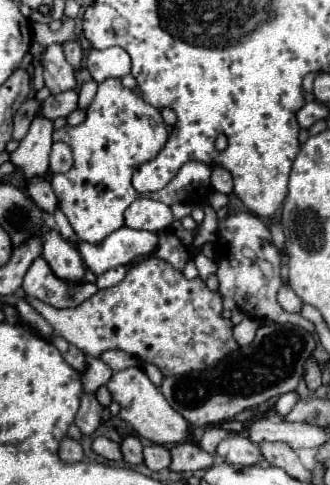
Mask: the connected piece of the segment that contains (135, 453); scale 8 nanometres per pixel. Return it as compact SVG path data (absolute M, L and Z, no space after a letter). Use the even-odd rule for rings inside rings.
M129 435L123 439L121 443L121 451L123 451L123 457L129 465L141 465L143 463L143 445L139 441L139 437L135 435Z

